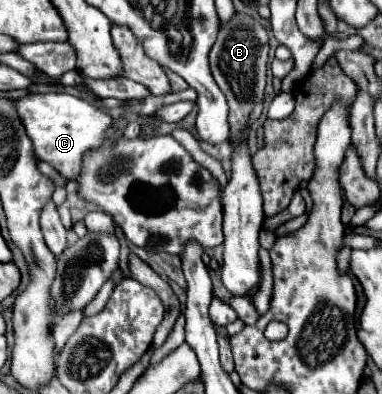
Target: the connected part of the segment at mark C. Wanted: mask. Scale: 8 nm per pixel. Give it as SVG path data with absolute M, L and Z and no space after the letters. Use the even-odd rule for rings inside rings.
M67 92L29 94L19 98L17 112L25 124L39 160L49 162L69 182L79 178L79 170L83 170L83 156L103 144L113 124L113 118L105 110Z

